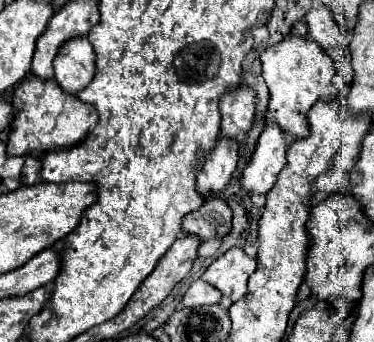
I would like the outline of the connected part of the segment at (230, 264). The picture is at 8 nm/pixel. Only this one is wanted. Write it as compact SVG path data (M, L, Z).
M233 247L217 257L201 275L201 279L221 291L231 303L247 295L247 281L255 271L255 259L247 257L243 249Z

